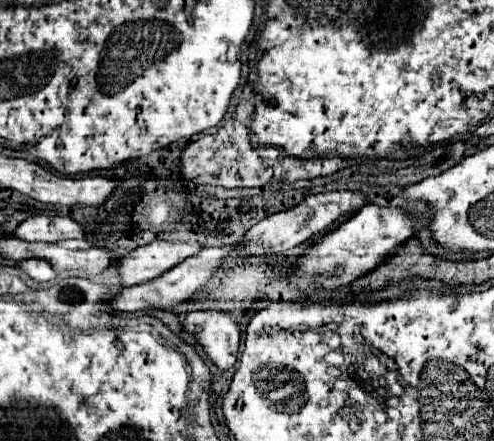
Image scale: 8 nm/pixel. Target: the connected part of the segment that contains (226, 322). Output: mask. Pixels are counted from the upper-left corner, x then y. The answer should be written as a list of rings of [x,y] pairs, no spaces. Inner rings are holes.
[[[190,312],[184,318],[184,330],[196,336],[218,370],[230,370],[236,364],[240,330],[228,312]]]

